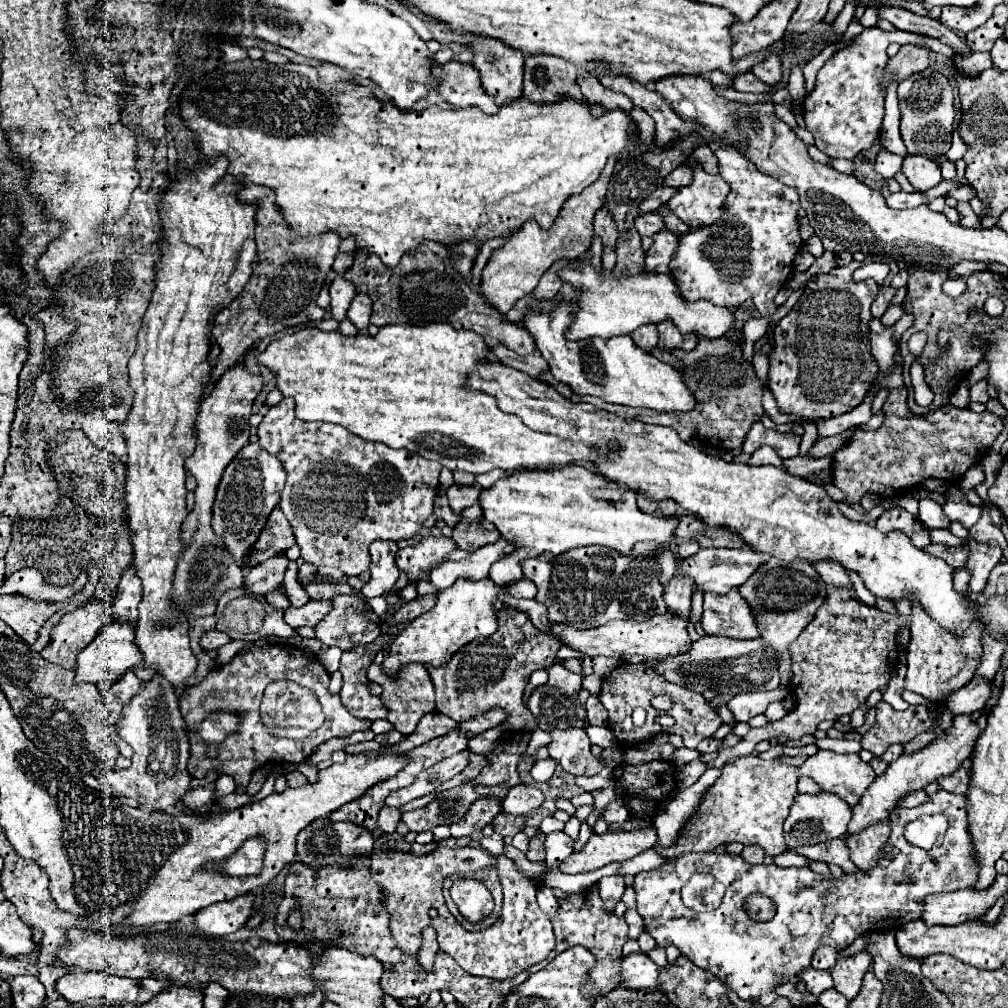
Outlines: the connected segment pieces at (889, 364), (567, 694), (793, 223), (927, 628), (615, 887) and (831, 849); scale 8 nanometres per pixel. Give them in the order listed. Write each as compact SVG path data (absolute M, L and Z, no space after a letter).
M874 318L870 326L870 344L872 344L872 356L878 362L880 374L890 374L896 366L894 354L898 350L894 342L894 328L884 326L878 318Z
M554 662L552 666L546 668L548 672L548 682L544 686L534 688L532 696L528 698L528 708L532 708L532 714L538 720L538 726L542 730L552 730L552 728L564 728L564 726L584 726L586 710L578 704L578 692L582 684L582 676L574 674L564 668L562 662Z
M724 138L710 142L712 152L720 162L720 176L730 184L730 194L726 198L726 212L720 222L704 226L704 230L690 230L680 236L676 254L670 260L672 276L676 276L682 296L688 302L710 300L716 306L738 306L752 300L760 316L772 316L776 312L774 296L788 282L792 274L794 254L802 248L802 238L798 234L798 194L792 186L782 184L778 178L760 172L754 162L744 154L744 146L728 144Z
M916 602L912 606L910 644L906 650L908 650L908 674L906 674L904 688L922 694L932 702L944 704L948 694L952 694L952 690L958 690L960 686L964 686L964 682L970 682L974 676L978 658L983 652L981 624L977 618L974 618L964 630L962 638L956 638L956 634L944 630L938 622L934 622L928 616L928 612L920 606L920 602Z
M620 874L616 876L606 876L598 882L598 888L600 888L600 898L604 902L604 908L608 912L614 912L616 904L622 900L622 894L624 894L624 878Z
M844 838L828 840L828 842L822 842L822 844L816 844L816 846L800 846L796 852L806 856L806 858L810 858L810 860L818 860L818 862L826 862L826 864L836 864L846 874L860 872L860 868L850 860L850 852L848 852L848 846L846 846Z

